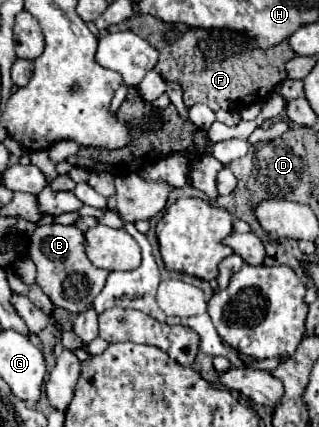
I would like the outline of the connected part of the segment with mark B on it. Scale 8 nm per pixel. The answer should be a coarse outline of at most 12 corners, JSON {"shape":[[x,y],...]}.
{"shape":[[75,225],[37,227],[29,257],[37,283],[71,313],[107,283]]}

